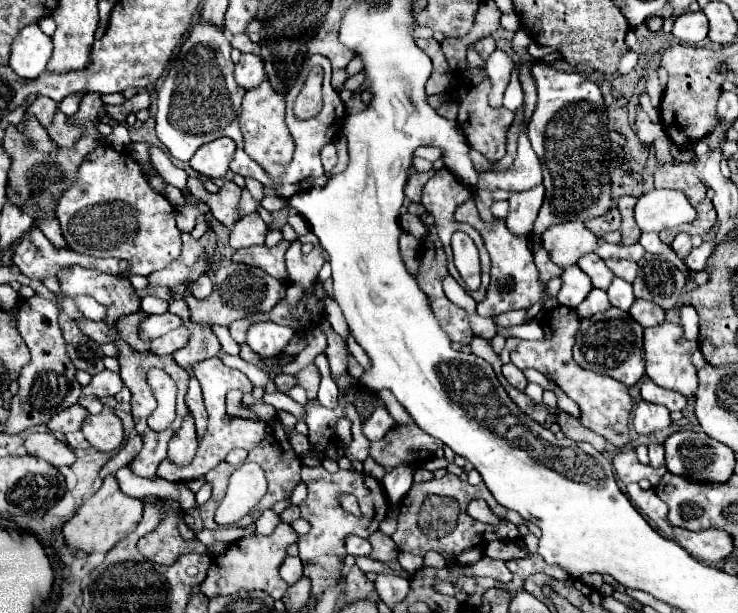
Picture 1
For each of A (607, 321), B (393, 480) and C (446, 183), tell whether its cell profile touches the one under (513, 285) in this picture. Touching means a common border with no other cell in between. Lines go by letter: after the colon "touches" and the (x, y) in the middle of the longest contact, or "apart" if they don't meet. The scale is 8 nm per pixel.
A: apart
B: apart
C: touches (481, 239)

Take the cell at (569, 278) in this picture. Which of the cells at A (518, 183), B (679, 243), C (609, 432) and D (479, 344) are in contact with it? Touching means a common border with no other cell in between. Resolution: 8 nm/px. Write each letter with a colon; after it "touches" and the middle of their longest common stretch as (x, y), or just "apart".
A: apart
B: apart
C: touches (567, 306)
D: apart

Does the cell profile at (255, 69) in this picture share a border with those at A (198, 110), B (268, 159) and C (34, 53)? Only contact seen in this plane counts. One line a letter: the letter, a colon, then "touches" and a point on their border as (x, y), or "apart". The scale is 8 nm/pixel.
A: touches (235, 79)
B: touches (257, 86)
C: apart

